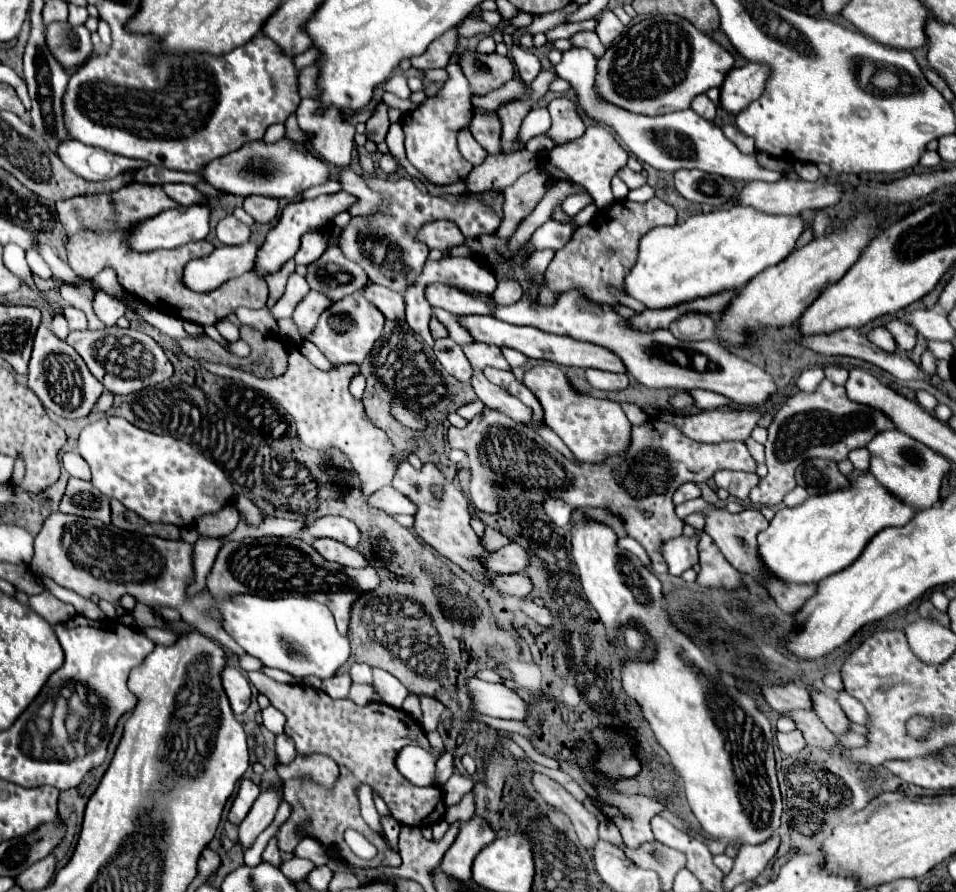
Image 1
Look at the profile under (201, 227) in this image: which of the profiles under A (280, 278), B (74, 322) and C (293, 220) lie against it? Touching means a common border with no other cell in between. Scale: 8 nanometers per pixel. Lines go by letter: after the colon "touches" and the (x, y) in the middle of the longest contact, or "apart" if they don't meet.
A: apart
B: apart
C: apart

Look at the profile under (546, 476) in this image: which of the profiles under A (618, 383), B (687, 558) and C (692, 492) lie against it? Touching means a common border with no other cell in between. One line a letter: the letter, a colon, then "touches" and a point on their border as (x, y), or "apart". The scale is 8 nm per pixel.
A: apart
B: touches (661, 550)
C: touches (679, 487)

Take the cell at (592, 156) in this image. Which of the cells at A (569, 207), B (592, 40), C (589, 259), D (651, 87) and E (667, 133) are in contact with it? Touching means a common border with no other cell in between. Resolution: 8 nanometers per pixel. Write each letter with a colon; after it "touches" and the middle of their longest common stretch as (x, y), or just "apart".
A: touches (590, 195)
B: apart
C: touches (607, 207)
D: apart
E: touches (609, 129)

